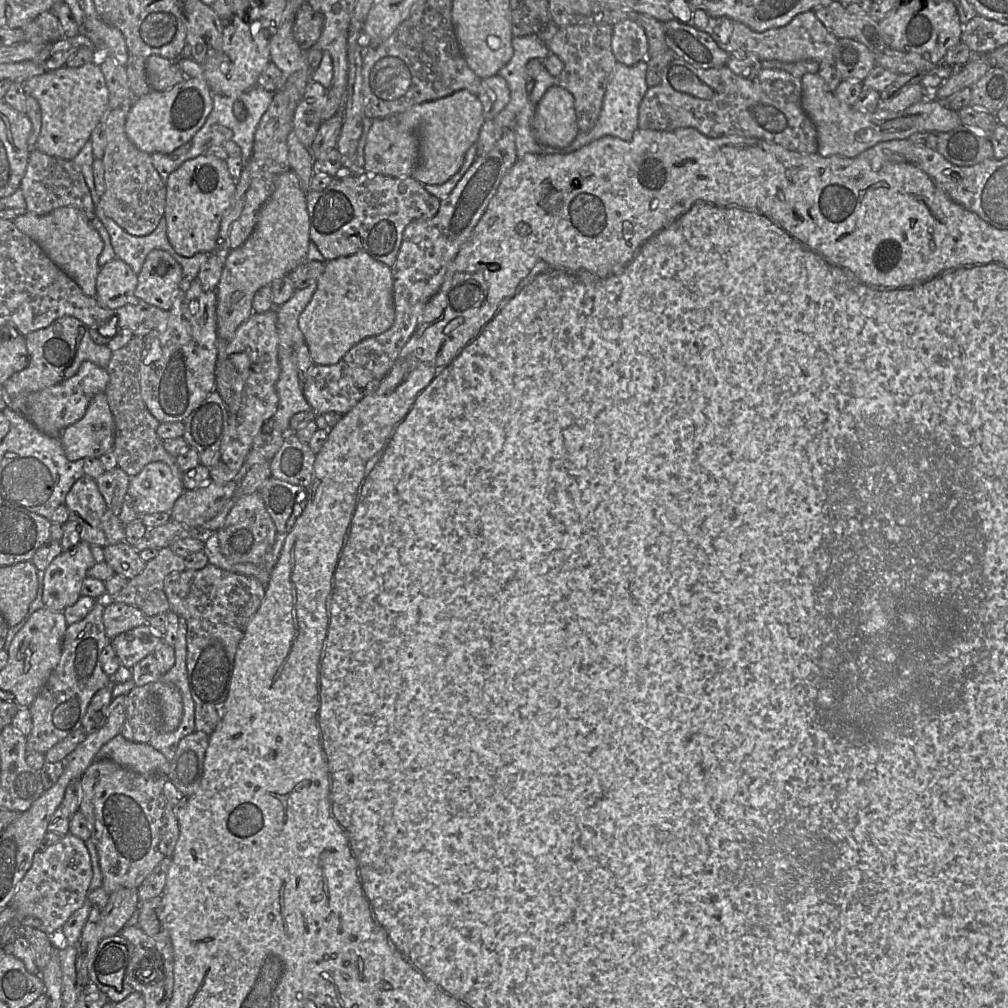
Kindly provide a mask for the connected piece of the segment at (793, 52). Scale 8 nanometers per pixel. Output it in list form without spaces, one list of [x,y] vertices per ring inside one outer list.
[[[814,11],[800,13],[785,26],[764,32],[755,32],[732,18],[707,16],[707,25],[697,29],[709,34],[718,46],[729,54],[755,55],[761,61],[797,62],[811,59],[834,62],[834,50],[838,38],[826,29]]]

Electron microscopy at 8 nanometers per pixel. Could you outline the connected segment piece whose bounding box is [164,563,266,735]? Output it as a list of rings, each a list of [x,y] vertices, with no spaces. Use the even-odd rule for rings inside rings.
[[[208,563],[200,570],[186,569],[169,574],[164,579],[164,592],[170,611],[184,618],[187,623],[187,671],[195,703],[195,730],[211,735],[224,715],[239,643],[264,599],[266,587],[252,576],[231,573]]]

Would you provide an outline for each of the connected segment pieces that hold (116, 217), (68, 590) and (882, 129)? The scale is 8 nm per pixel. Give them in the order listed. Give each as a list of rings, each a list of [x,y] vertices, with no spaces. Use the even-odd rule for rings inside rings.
[[[133,104],[108,110],[105,116],[107,144],[102,158],[106,189],[97,205],[102,213],[133,236],[154,232],[165,214],[166,184],[155,169],[151,155],[138,149],[125,131],[127,115]]]
[[[86,541],[58,555],[44,571],[44,606],[52,611],[64,612],[74,605],[81,597],[88,570],[95,563],[91,545]]]
[[[806,73],[802,76],[801,81],[802,107],[817,129],[817,153],[822,157],[842,156],[855,158],[879,142],[909,139],[912,134],[918,132],[948,132],[962,125],[958,113],[950,110],[945,103],[940,101],[923,100],[901,112],[887,112],[877,109],[873,113],[862,113],[840,101],[835,95],[835,92],[829,90],[826,82],[818,73]]]

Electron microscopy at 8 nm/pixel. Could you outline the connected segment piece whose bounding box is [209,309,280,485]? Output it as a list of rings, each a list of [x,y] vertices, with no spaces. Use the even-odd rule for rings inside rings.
[[[274,309],[264,313],[252,313],[250,318],[239,326],[234,338],[227,345],[226,353],[229,356],[247,352],[250,356],[251,367],[240,373],[230,359],[225,359],[221,363],[221,373],[229,375],[229,382],[233,386],[234,392],[240,394],[240,408],[236,413],[229,414],[225,435],[209,469],[210,480],[216,484],[224,485],[240,480],[241,468],[251,451],[256,435],[277,411],[279,397],[276,383],[280,376],[278,346],[277,313]]]

